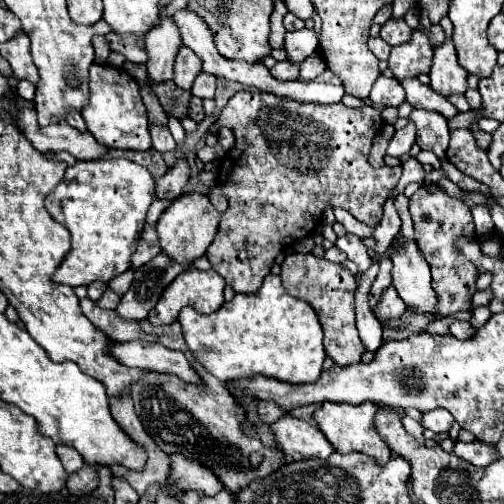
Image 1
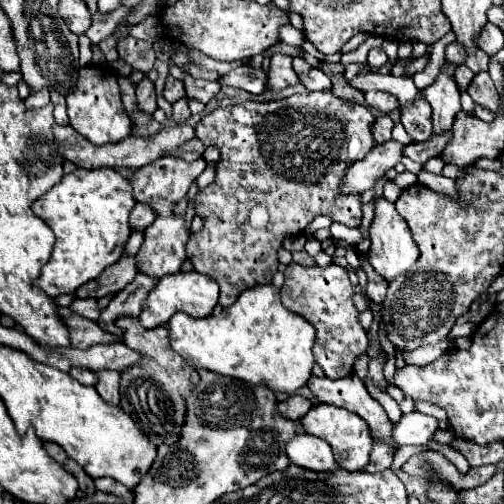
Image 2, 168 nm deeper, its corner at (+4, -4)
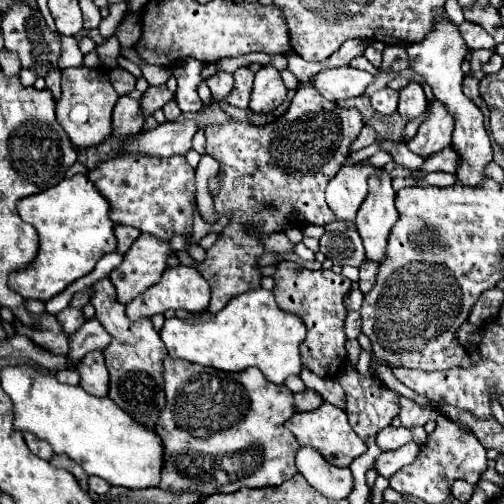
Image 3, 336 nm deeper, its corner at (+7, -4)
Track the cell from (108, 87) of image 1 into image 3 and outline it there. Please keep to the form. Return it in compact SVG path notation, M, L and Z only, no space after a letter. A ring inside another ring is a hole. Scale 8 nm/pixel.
M72 67L62 69L62 95L56 101L56 119L66 131L76 149L86 149L102 143L112 133L112 107L118 101L118 93L110 85L106 69Z

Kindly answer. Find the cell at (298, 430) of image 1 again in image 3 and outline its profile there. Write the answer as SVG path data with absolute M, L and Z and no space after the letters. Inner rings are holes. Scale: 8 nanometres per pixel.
M300 447L296 455L296 467L298 473L328 499L340 501L352 493L354 487L352 471L348 467L344 469L334 467L316 451L312 451L312 447Z

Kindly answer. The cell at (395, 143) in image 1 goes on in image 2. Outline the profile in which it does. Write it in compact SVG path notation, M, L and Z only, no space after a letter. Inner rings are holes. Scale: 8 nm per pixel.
M389 139L381 145L375 145L365 159L353 163L341 183L343 193L365 193L373 187L375 179L385 175L389 167L395 167L403 159L403 143Z

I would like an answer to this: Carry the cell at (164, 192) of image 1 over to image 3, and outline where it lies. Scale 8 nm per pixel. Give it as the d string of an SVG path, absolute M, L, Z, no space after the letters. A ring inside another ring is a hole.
M116 225L114 227L114 235L116 235L116 241L118 241L118 247L116 251L118 253L126 253L130 249L130 245L138 239L140 231L134 231L134 227L124 227L124 225Z

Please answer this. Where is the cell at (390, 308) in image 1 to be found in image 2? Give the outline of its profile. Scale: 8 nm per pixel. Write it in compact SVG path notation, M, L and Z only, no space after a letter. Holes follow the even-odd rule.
M361 263L361 267L365 269L365 273L367 273L367 277L369 277L369 283L367 283L367 295L369 295L371 301L375 301L375 303L383 303L383 301L385 301L385 295L387 295L389 283L387 283L379 273L375 273L375 269L373 269L371 265Z

